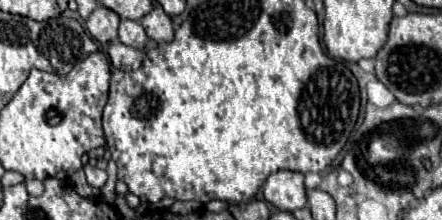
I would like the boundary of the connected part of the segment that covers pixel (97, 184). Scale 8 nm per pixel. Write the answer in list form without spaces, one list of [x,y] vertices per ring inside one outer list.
[[[84,166],[84,172],[86,172],[86,180],[88,180],[88,184],[90,186],[94,186],[94,188],[102,188],[104,184],[106,184],[106,172],[104,170],[100,170],[100,168],[94,168],[94,166]]]

